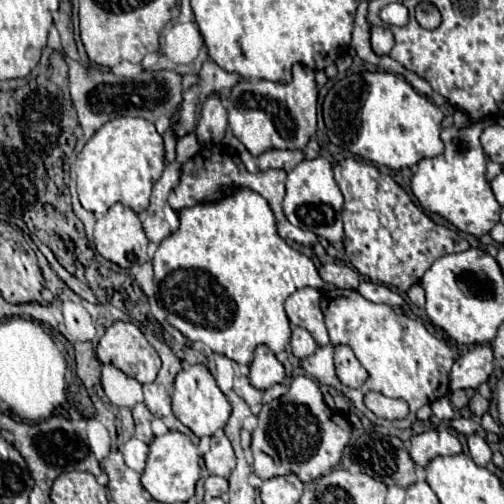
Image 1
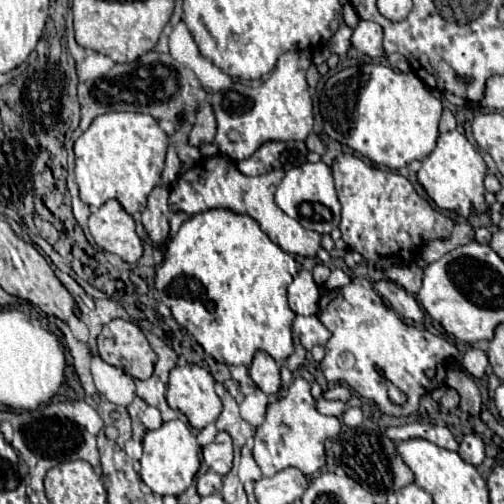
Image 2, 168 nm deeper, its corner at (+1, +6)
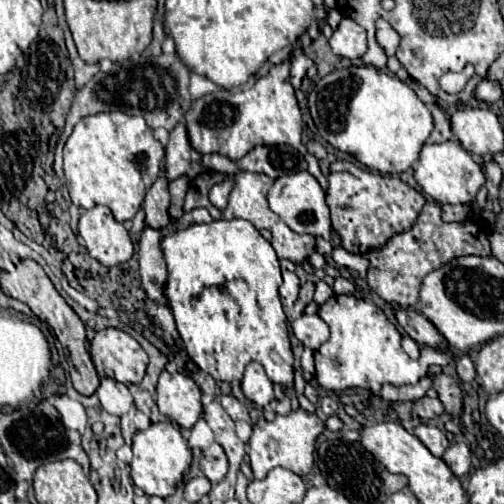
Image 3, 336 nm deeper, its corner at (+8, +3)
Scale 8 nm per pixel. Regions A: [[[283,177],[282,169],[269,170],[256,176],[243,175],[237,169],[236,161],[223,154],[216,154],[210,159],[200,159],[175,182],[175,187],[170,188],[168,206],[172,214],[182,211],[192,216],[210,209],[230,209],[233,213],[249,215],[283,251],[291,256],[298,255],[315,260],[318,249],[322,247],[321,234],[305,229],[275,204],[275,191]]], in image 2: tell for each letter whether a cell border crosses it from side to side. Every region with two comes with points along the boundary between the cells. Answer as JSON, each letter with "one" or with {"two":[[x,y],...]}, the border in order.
{"A":"one"}

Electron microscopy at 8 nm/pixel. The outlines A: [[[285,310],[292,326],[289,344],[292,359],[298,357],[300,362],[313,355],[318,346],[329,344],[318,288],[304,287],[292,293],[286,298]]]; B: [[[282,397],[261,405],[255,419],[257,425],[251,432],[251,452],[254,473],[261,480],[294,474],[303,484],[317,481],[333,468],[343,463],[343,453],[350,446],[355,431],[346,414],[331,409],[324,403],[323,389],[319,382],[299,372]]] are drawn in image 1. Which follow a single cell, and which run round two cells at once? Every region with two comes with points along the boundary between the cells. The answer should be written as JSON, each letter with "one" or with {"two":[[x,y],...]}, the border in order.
{"A":{"two":[[292,327],[294,325],[303,327],[319,345]]},"B":"one"}

